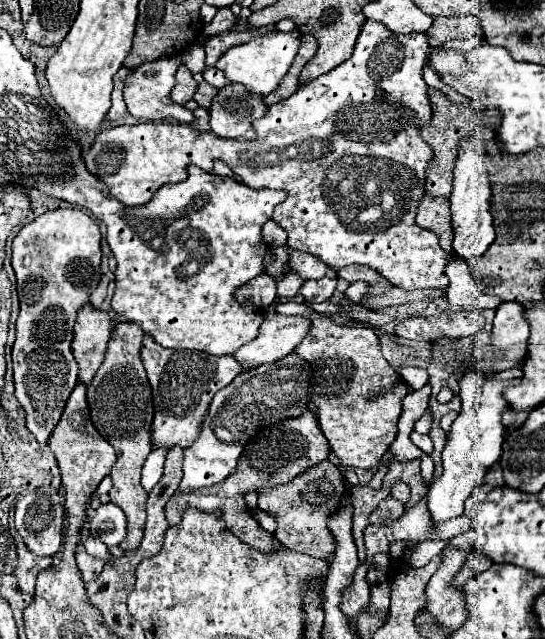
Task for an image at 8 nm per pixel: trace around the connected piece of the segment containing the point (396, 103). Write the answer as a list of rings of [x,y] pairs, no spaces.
[[[366,20],[366,24],[362,26],[362,32],[358,36],[358,42],[356,42],[356,48],[354,48],[354,54],[342,62],[340,66],[336,66],[334,70],[330,70],[328,74],[320,76],[320,78],[314,78],[310,80],[308,84],[302,84],[290,98],[278,102],[278,104],[272,104],[268,108],[268,114],[264,118],[260,118],[258,122],[254,122],[254,128],[256,128],[256,138],[250,140],[250,142],[240,142],[240,140],[224,140],[224,138],[218,138],[218,136],[212,136],[210,132],[202,132],[202,134],[196,134],[190,126],[186,124],[180,124],[180,126],[170,126],[166,122],[142,122],[142,124],[136,124],[136,126],[114,126],[110,130],[102,130],[98,132],[92,148],[88,150],[88,154],[84,156],[86,160],[86,168],[90,168],[90,174],[98,176],[98,180],[106,186],[106,194],[108,198],[114,198],[126,206],[140,206],[140,204],[146,204],[150,202],[152,194],[164,186],[164,184],[174,184],[174,182],[182,182],[186,180],[186,166],[194,164],[194,166],[200,166],[204,172],[212,172],[212,160],[214,158],[220,158],[224,160],[232,172],[242,178],[244,184],[248,184],[250,188],[276,188],[276,190],[286,190],[290,194],[290,198],[286,198],[282,204],[278,204],[274,208],[274,214],[272,214],[272,220],[278,222],[286,234],[288,234],[288,246],[290,248],[296,248],[296,250],[304,250],[304,252],[310,252],[310,254],[316,254],[320,256],[328,266],[332,268],[344,268],[344,266],[350,266],[350,264],[366,264],[366,266],[372,266],[376,268],[382,276],[386,276],[392,284],[404,288],[404,290],[416,290],[416,288],[446,288],[448,286],[448,278],[444,276],[444,270],[446,266],[456,260],[458,256],[452,252],[452,250],[442,250],[440,242],[438,242],[438,236],[430,230],[420,230],[420,226],[416,224],[416,210],[418,210],[418,204],[420,200],[424,198],[424,184],[426,184],[426,166],[430,164],[432,160],[432,150],[430,150],[430,144],[420,136],[420,128],[426,126],[426,122],[430,122],[430,100],[426,98],[426,90],[428,90],[428,84],[424,82],[423,71],[424,64],[426,64],[426,56],[430,52],[429,40],[426,33],[409,33],[404,36],[398,36],[398,34],[390,34],[390,30],[386,30],[380,22],[372,22],[372,20]]]

